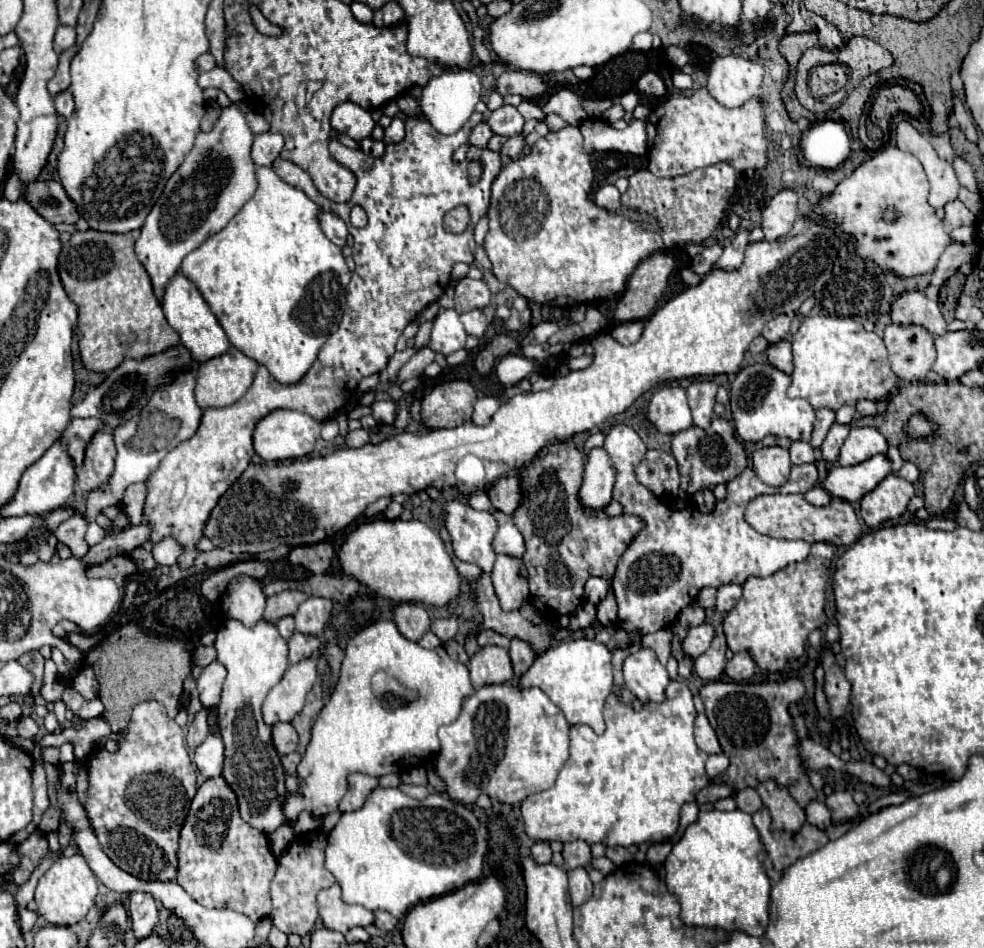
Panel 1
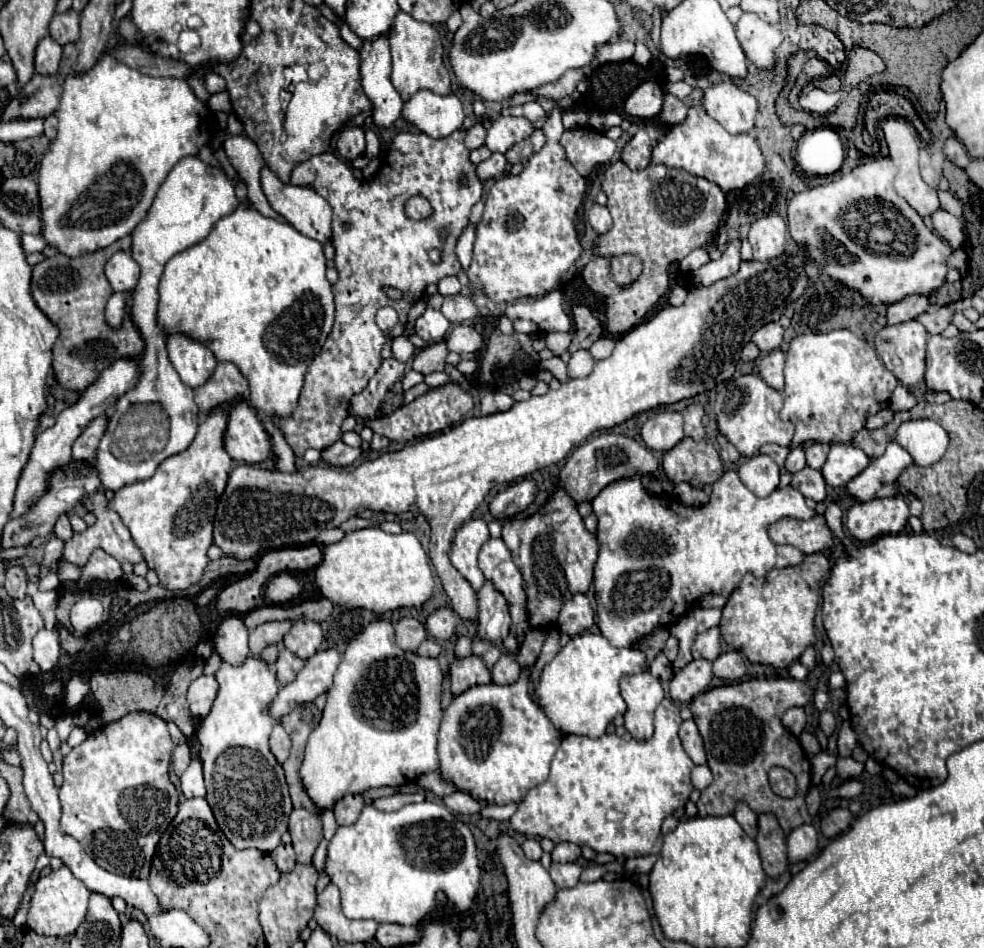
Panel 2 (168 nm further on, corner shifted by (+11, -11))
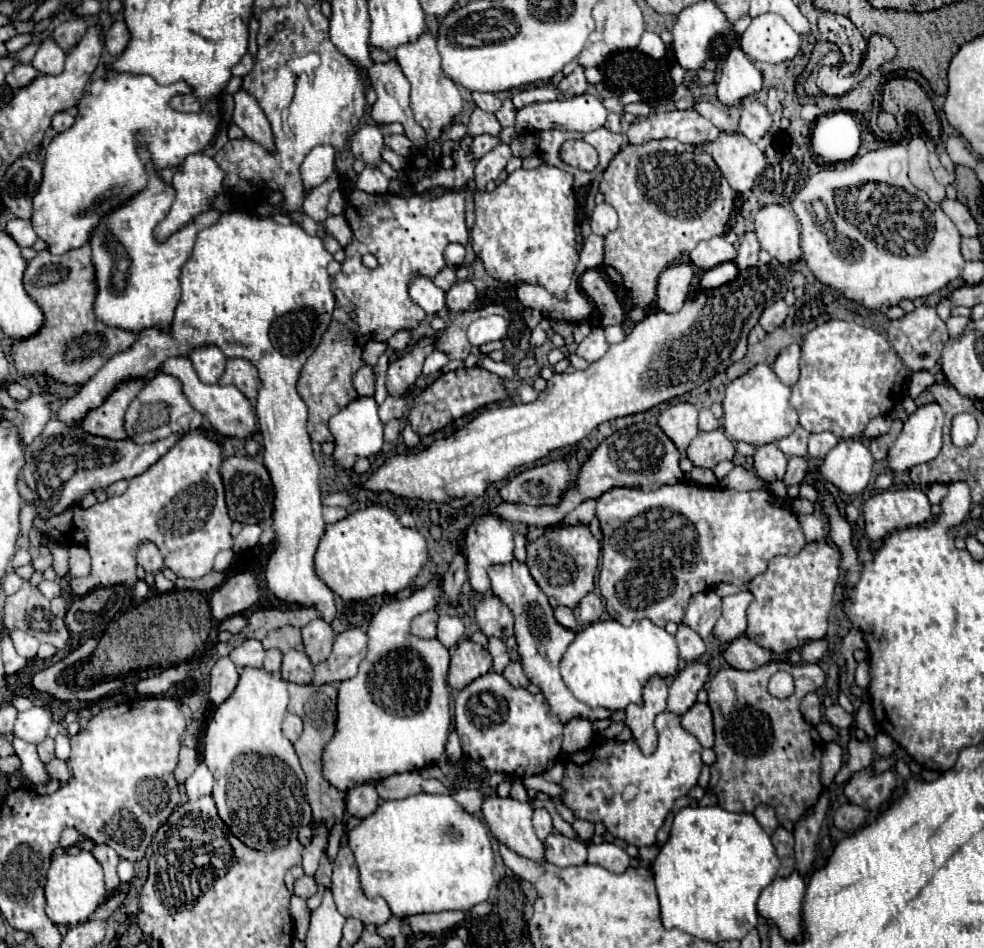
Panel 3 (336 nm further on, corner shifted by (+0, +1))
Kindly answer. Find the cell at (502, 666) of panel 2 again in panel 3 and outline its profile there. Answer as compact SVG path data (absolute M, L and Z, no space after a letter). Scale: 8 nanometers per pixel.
M518 661L510 663L506 669L504 669L504 679L508 679L508 683L512 683L512 687L528 687L528 679L520 667Z

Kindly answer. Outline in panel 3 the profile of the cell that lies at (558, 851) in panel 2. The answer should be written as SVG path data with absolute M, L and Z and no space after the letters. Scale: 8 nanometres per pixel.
M576 819L576 821L572 823L572 827L576 829L576 833L578 833L578 837L580 837L582 841L588 841L588 839L592 839L592 835L594 835L594 825L592 825L590 821Z

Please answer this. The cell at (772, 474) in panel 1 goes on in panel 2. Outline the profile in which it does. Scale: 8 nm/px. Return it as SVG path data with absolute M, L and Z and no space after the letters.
M755 455L743 459L739 465L739 477L749 491L765 497L779 487L779 465L769 455Z

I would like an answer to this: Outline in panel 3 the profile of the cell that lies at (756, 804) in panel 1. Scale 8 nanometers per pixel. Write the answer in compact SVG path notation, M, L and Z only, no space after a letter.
M758 805L756 811L754 811L754 817L756 817L756 821L764 827L764 831L768 831L768 835L772 835L772 833L778 829L776 813L774 813L774 809L768 807L768 805Z

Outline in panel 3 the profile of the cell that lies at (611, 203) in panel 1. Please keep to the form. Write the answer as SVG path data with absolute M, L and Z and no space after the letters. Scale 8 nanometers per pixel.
M600 203L596 205L592 217L590 217L590 227L592 227L592 233L600 235L600 237L606 237L610 231L614 231L618 225L618 215L614 211L612 205L608 203Z

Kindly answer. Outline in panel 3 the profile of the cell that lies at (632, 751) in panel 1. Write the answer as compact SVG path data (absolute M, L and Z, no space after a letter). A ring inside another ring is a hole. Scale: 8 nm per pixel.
M668 711L660 713L656 717L656 731L658 747L650 757L644 757L636 741L630 739L624 743L602 741L565 759L566 773L562 781L564 803L578 819L586 819L590 823L602 821L614 837L636 847L656 843L656 833L674 801L698 783L702 769L702 747L696 737L682 729L678 715ZM630 787L636 789L636 795L624 797Z

